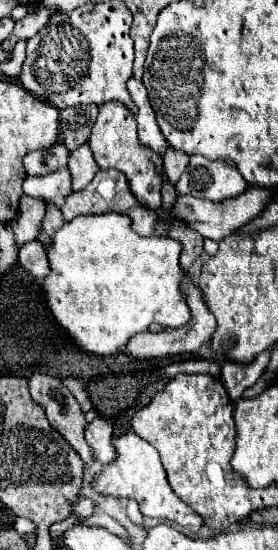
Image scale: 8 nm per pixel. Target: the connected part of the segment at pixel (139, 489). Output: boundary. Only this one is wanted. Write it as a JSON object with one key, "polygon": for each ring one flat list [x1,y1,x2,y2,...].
{"polygon":[[126,432,122,436,114,438,114,448,118,452,118,458,112,464,104,466,102,474,94,480,94,486,100,492,116,496,116,498,134,498,140,504,142,516,174,522,174,524,182,526,182,530,192,532,192,534,204,526,202,516,194,514,194,510,186,502,182,502,178,496,174,496,174,490,170,488,170,482,166,480,166,472,162,468,158,450,152,448,152,444,148,444,134,432]]}

